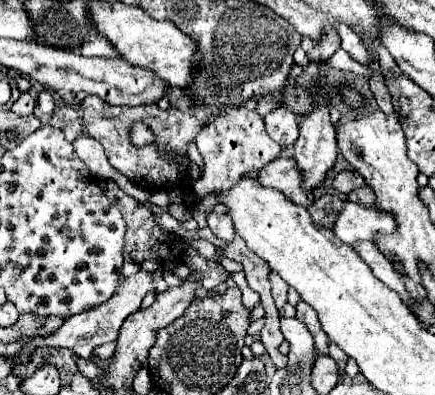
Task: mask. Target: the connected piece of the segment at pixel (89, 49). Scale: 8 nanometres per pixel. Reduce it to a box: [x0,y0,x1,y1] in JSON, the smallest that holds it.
[82,28,118,58]

